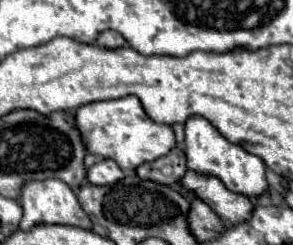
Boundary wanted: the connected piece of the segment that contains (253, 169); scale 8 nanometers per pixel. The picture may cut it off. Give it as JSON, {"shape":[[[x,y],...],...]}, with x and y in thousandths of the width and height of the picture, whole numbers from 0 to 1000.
{"shape":[[[645,478],[631,502],[631,624],[638,624],[638,690],[666,690],[666,706],[727,714],[761,739],[775,771],[795,788],[823,788],[843,804],[884,804],[911,780],[904,731],[904,665],[836,616],[823,592],[782,584],[706,486],[693,478]]]}

